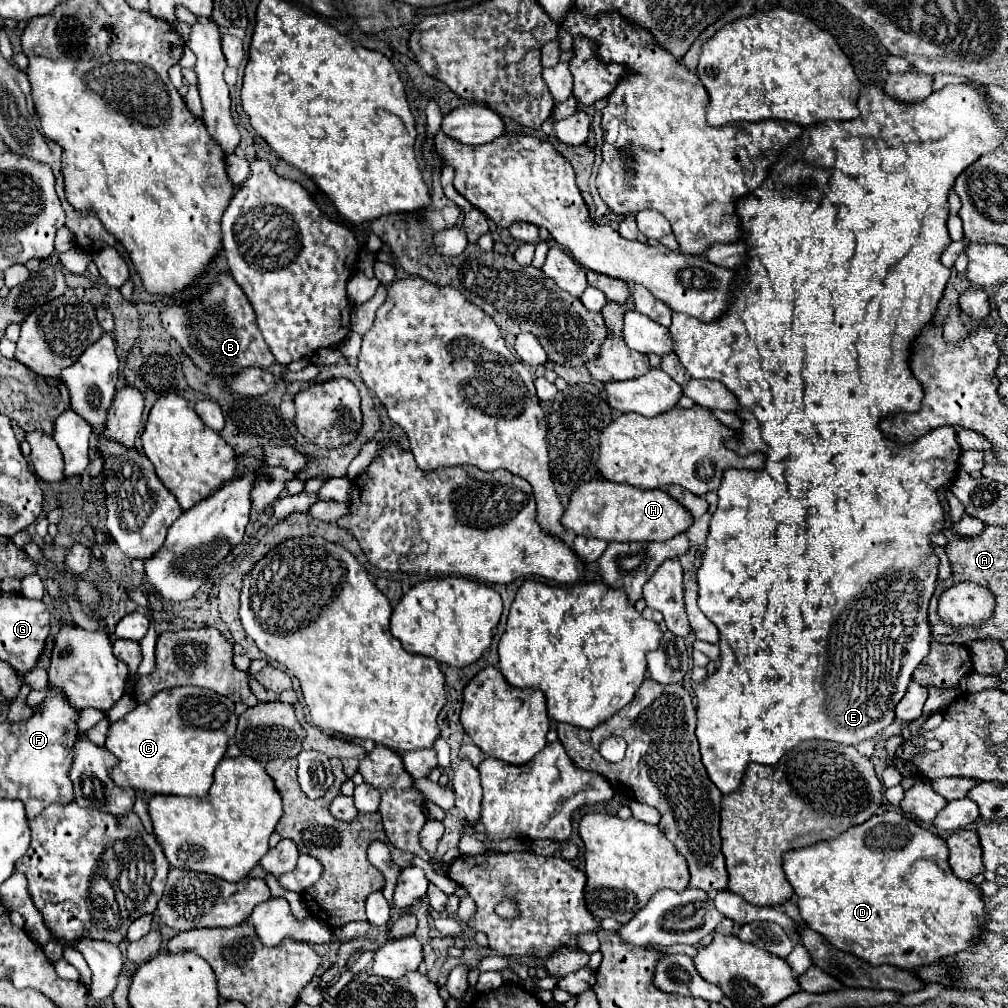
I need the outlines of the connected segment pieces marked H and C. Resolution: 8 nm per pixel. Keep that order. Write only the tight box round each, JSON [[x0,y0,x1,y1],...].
[[562,480,694,542],[104,686,236,798]]

